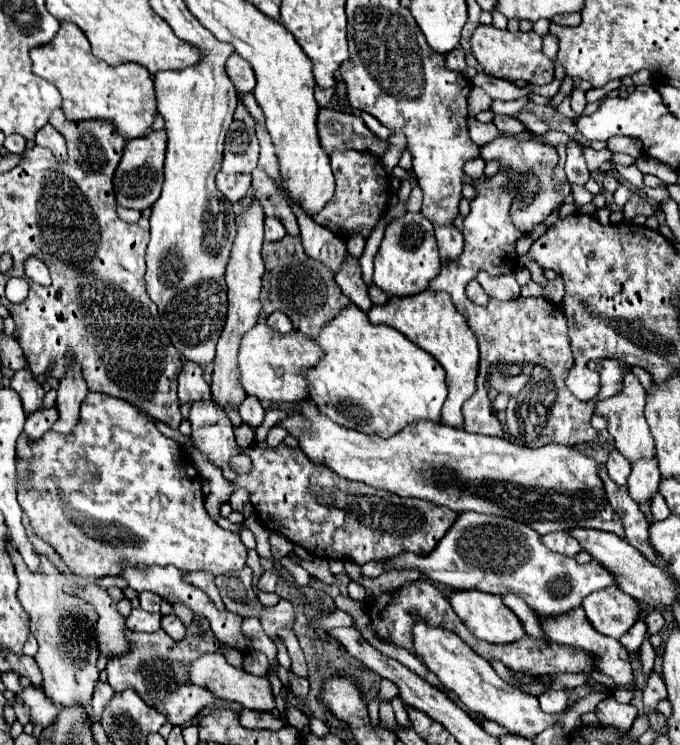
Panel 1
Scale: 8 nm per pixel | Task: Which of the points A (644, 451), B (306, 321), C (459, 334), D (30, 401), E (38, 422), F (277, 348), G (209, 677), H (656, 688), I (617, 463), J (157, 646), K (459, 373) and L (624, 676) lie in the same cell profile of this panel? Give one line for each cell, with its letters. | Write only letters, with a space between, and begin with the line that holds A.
A
B
C K
D
E
F
G
H
I
J
L

